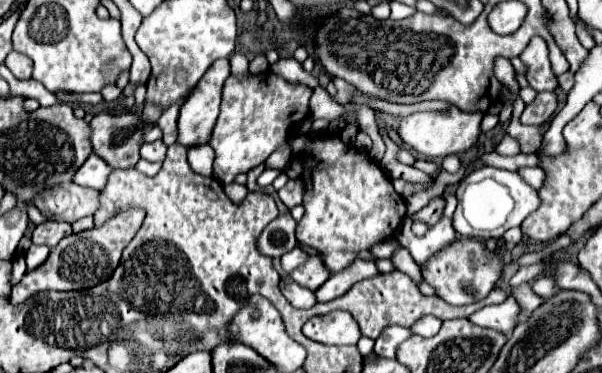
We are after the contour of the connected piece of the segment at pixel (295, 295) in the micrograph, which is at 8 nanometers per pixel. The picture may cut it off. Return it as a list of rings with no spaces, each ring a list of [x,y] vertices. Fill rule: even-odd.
[[[282,278],[280,282],[280,290],[282,294],[286,296],[286,300],[294,306],[294,308],[300,308],[300,310],[308,310],[316,304],[316,296],[314,292],[310,292],[308,288],[296,284],[292,278]]]

